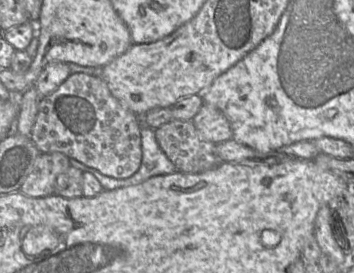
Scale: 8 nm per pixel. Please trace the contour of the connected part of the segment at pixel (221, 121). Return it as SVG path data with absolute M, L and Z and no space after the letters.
M204 103L192 122L204 140L215 144L233 136L230 122L219 109L210 104Z

